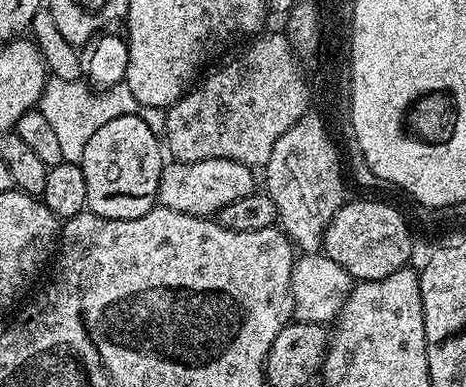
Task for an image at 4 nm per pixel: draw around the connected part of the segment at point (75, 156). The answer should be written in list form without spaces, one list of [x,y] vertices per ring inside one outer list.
[[[54,76],[47,81],[38,109],[47,117],[48,124],[58,137],[63,162],[81,163],[84,147],[88,140],[92,140],[92,132],[96,132],[96,128],[104,128],[108,120],[116,120],[116,116],[140,116],[140,120],[144,120],[144,124],[148,124],[154,134],[161,135],[165,131],[166,110],[161,106],[140,104],[140,100],[132,96],[125,81],[95,92],[85,81],[73,82],[70,78],[60,77]]]

